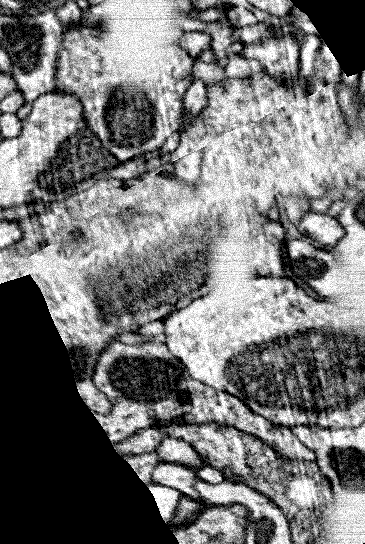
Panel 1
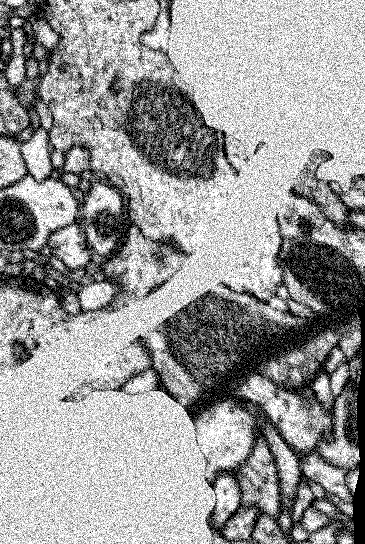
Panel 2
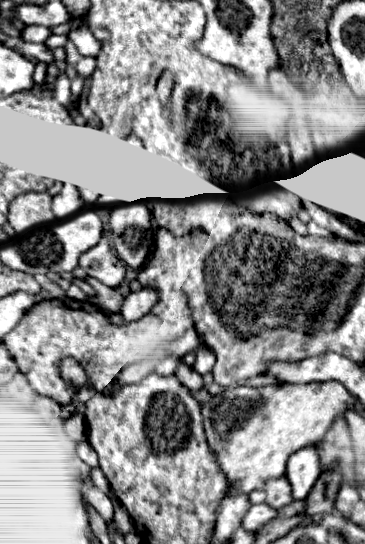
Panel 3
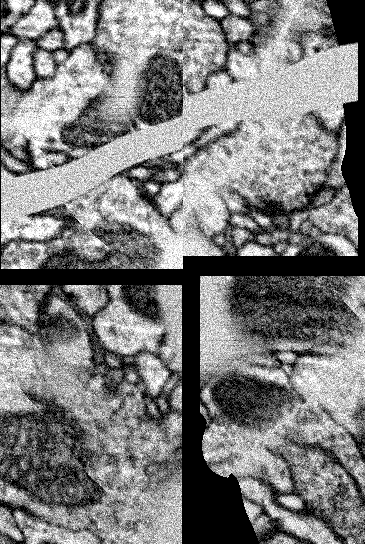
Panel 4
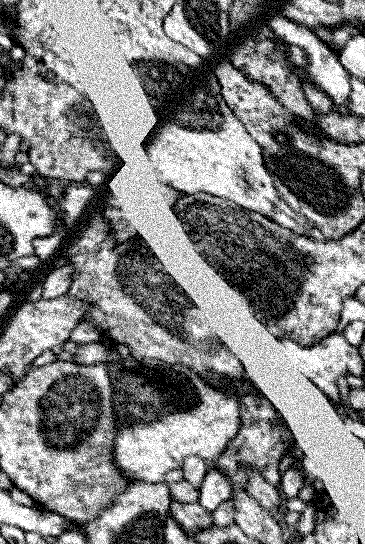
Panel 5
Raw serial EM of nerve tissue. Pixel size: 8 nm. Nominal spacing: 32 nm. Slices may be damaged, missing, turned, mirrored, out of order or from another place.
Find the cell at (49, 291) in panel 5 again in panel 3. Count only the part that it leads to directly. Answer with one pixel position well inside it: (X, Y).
(137, 305)

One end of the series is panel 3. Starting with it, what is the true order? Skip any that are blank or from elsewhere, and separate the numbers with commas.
3, 2, 4, 1, 5

